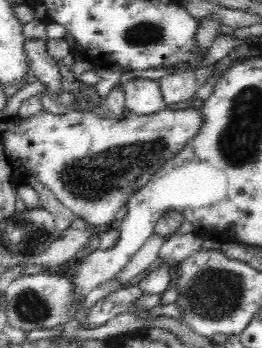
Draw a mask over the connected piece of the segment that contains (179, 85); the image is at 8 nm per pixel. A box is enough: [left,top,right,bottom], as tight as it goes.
[157,71,200,104]

